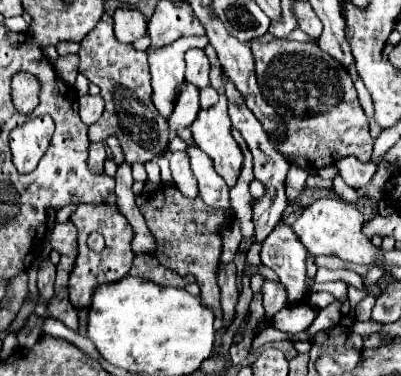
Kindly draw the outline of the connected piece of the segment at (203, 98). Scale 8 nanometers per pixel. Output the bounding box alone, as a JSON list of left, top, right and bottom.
[200,85,218,109]

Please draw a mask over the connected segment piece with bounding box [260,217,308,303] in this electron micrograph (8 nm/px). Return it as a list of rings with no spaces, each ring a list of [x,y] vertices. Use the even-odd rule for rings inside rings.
[[[284,217],[274,227],[270,237],[262,245],[262,263],[274,269],[280,277],[280,283],[288,291],[290,303],[298,303],[304,299],[308,283],[306,283],[306,247],[300,243],[294,229],[284,223]]]

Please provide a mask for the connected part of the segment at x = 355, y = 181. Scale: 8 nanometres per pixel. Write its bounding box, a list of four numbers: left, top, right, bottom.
[336,155,376,189]

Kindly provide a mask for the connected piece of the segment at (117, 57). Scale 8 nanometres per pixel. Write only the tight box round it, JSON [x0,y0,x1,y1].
[78,13,170,165]

